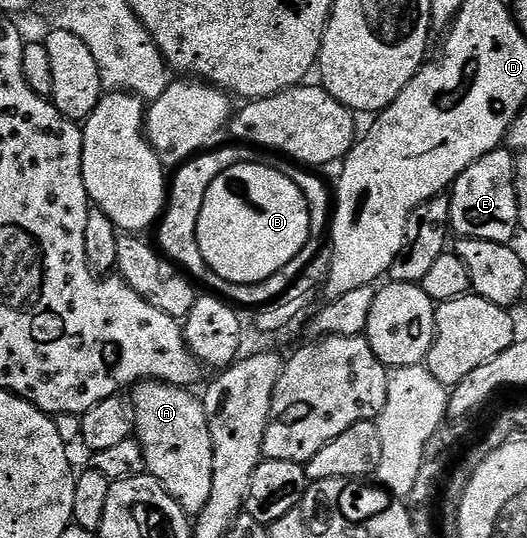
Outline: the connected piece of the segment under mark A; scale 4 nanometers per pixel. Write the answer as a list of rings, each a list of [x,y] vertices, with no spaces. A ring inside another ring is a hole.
[[[140,381],[135,384],[130,392],[129,407],[133,412],[133,435],[138,439],[139,446],[145,453],[147,470],[153,478],[161,484],[181,505],[181,509],[189,517],[199,515],[210,501],[213,493],[213,441],[209,433],[209,421],[207,410],[203,408],[202,402],[195,399],[190,390],[182,387],[170,387],[167,383],[154,381]]]

